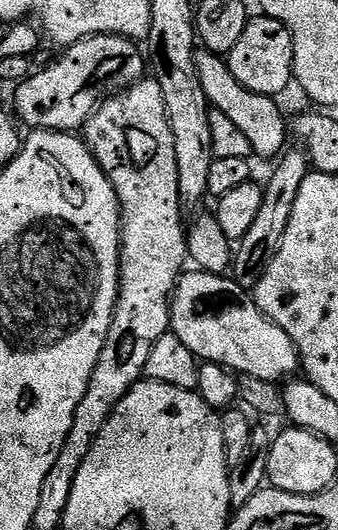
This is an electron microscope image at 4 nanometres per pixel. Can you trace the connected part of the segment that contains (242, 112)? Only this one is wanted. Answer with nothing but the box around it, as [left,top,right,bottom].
[196,52,288,158]

